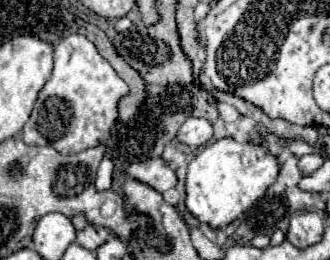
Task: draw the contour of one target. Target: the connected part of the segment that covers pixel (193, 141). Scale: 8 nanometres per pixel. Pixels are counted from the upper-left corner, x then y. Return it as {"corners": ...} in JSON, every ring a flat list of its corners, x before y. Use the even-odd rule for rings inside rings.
{"corners":[[189,117,189,119,181,125,181,129,179,129,179,133,177,133,177,139,179,139,181,143,193,147,193,149,205,145,211,137,213,137,213,127,211,127,211,123,209,123,207,119,203,119,203,117]]}

